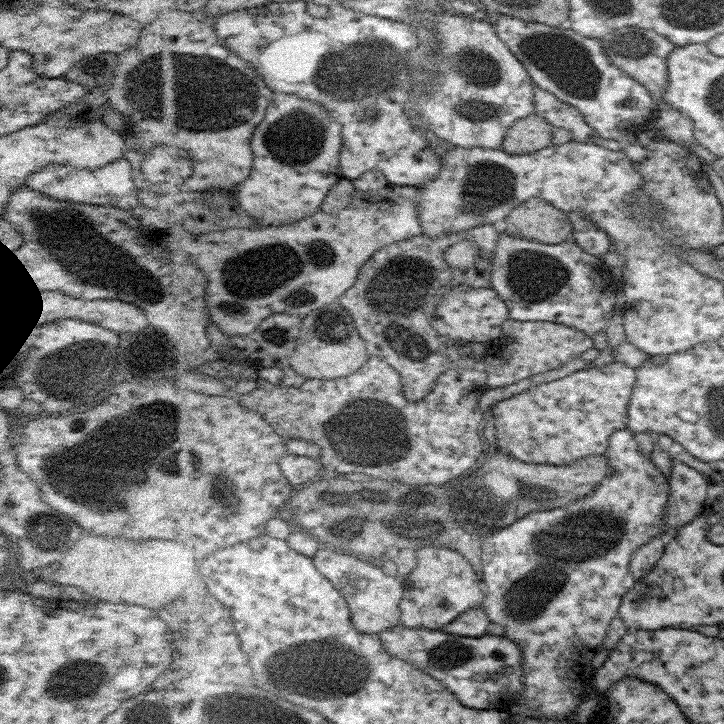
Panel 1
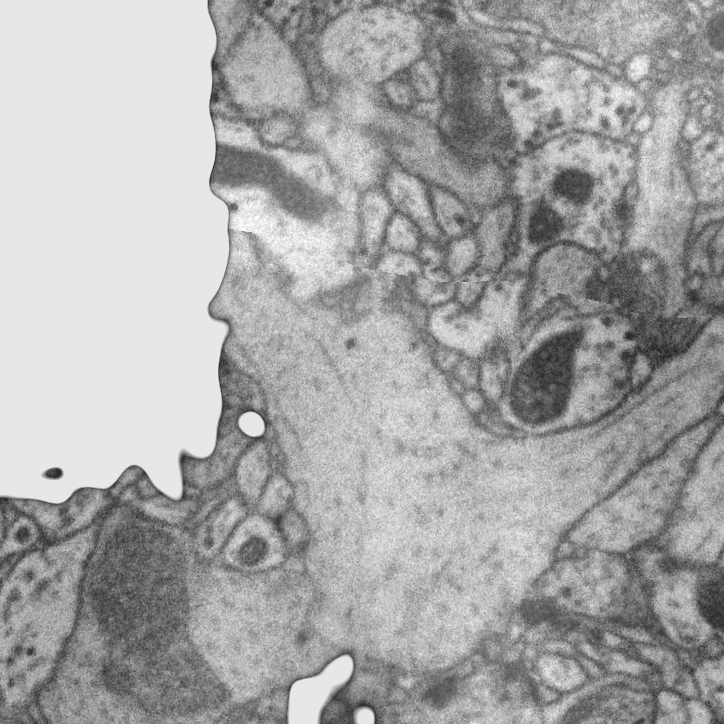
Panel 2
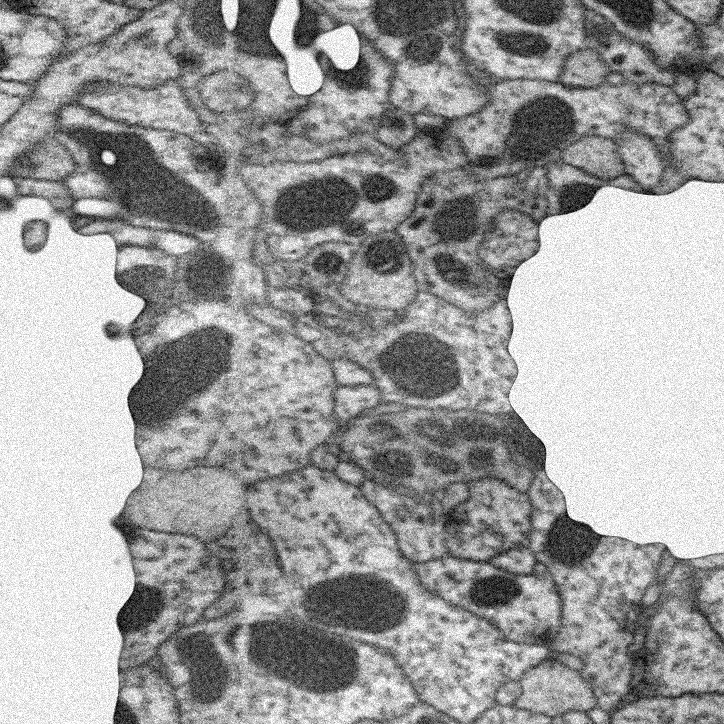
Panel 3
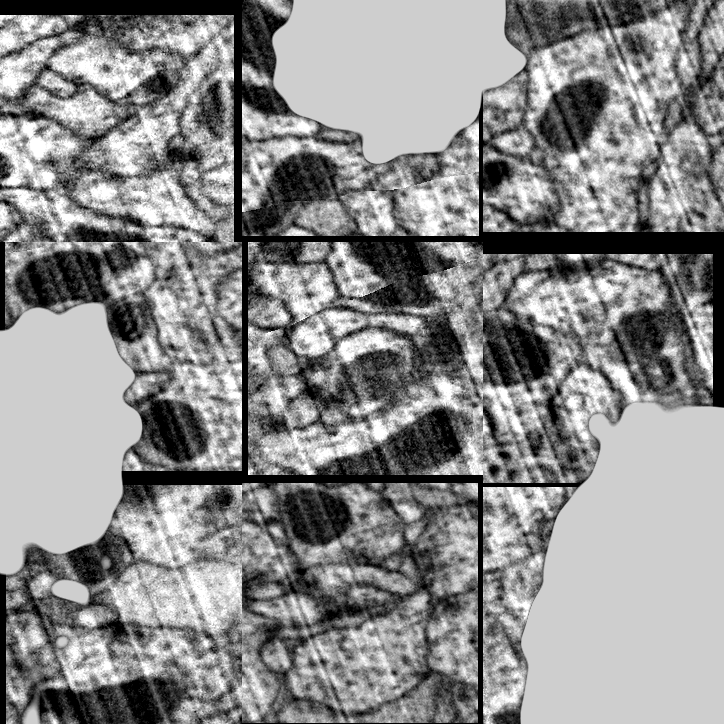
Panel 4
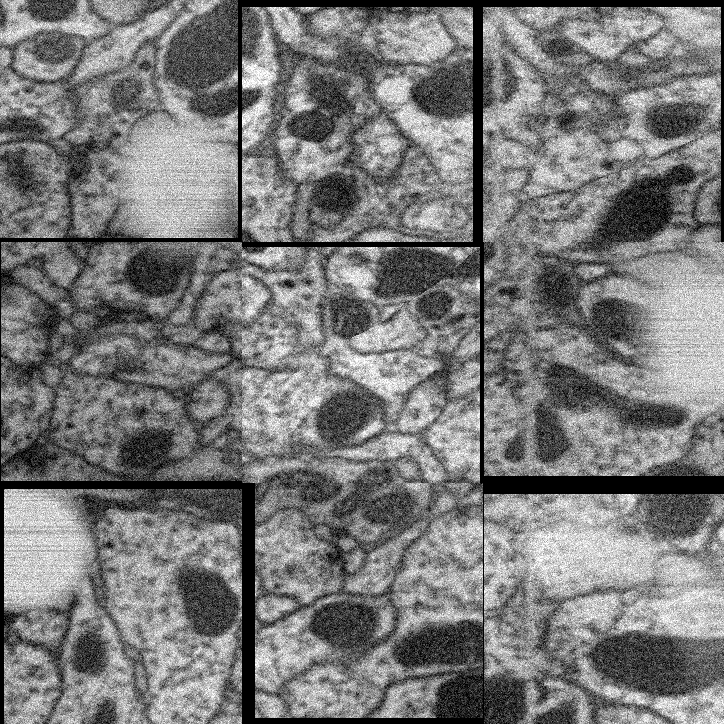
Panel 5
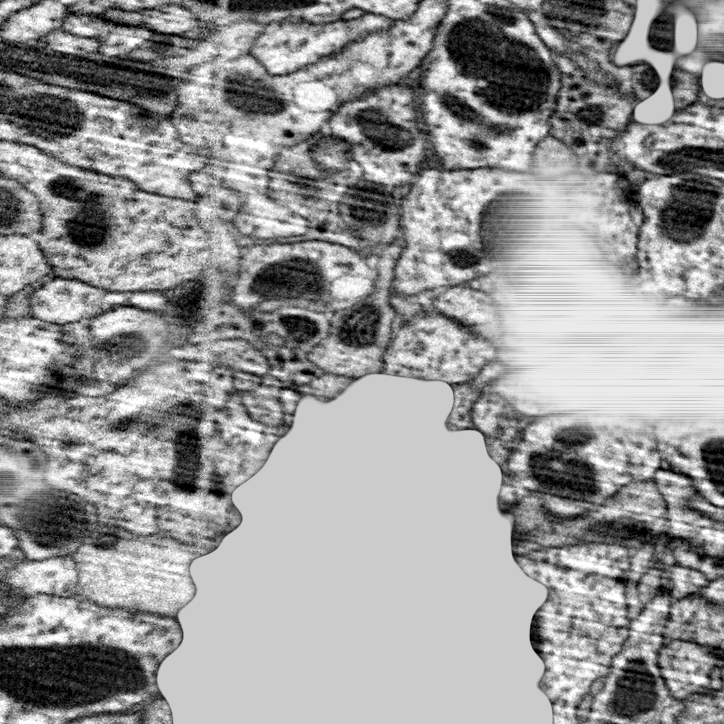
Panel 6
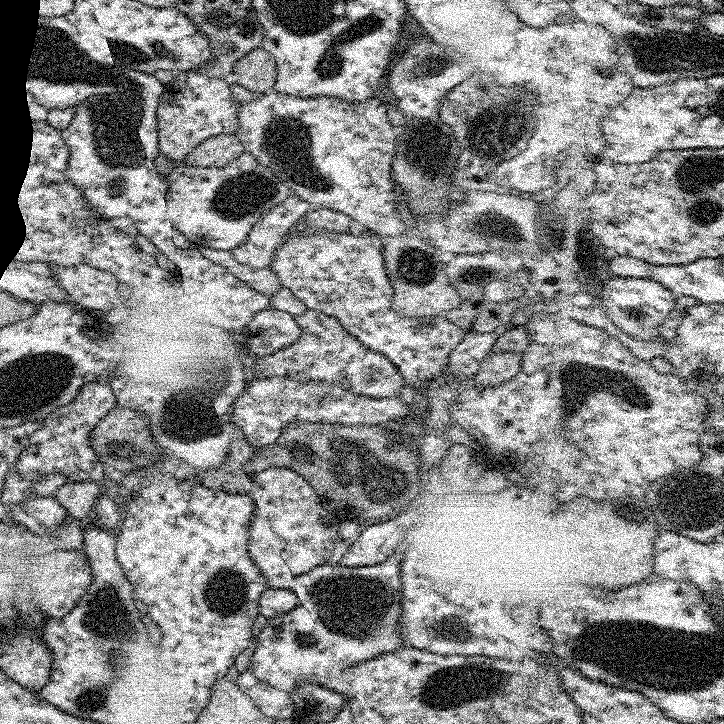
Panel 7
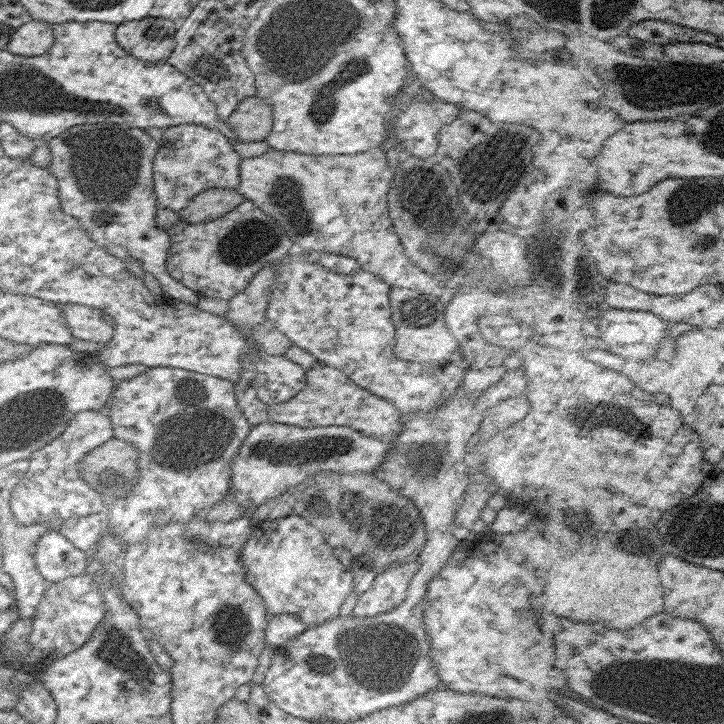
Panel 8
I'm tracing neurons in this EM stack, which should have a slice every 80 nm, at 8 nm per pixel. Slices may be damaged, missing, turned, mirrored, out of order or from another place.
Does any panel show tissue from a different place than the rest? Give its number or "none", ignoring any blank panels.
2

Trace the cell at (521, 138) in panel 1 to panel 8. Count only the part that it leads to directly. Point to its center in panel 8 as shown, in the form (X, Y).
(252, 120)

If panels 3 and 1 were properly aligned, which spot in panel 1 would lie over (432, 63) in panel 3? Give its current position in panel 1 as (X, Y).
(373, 130)

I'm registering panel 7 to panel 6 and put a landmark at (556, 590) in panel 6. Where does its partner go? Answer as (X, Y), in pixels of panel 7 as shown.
(194, 525)

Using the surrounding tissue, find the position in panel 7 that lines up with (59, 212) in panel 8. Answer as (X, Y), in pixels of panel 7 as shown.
(75, 179)

